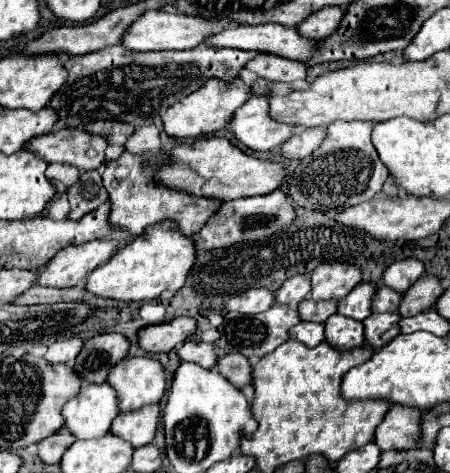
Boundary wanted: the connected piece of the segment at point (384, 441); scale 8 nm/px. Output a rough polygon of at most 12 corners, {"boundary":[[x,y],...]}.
{"boundary":[[393,404],[375,432],[381,450],[417,448],[421,412]]}

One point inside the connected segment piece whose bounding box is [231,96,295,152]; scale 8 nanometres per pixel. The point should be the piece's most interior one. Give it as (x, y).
(252, 127)

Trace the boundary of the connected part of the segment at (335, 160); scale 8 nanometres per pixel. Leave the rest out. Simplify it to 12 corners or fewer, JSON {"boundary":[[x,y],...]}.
{"boundary":[[333,122],[285,178],[293,206],[343,212],[387,180],[373,122]]}

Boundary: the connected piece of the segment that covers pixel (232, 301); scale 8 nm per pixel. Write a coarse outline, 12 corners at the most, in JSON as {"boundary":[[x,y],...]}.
{"boundary":[[251,288],[231,296],[225,306],[243,314],[271,308],[275,292]]}

